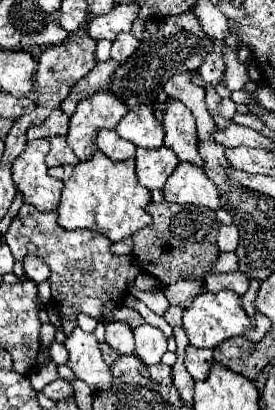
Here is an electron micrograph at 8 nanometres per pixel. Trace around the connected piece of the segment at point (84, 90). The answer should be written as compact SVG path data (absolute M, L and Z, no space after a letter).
M107 60L107 62L97 62L97 66L85 74L79 82L75 82L71 86L69 96L63 100L61 110L65 110L65 114L73 114L77 108L77 102L95 94L95 92L105 92L109 88L109 78L113 76L113 70L119 66L119 62Z

